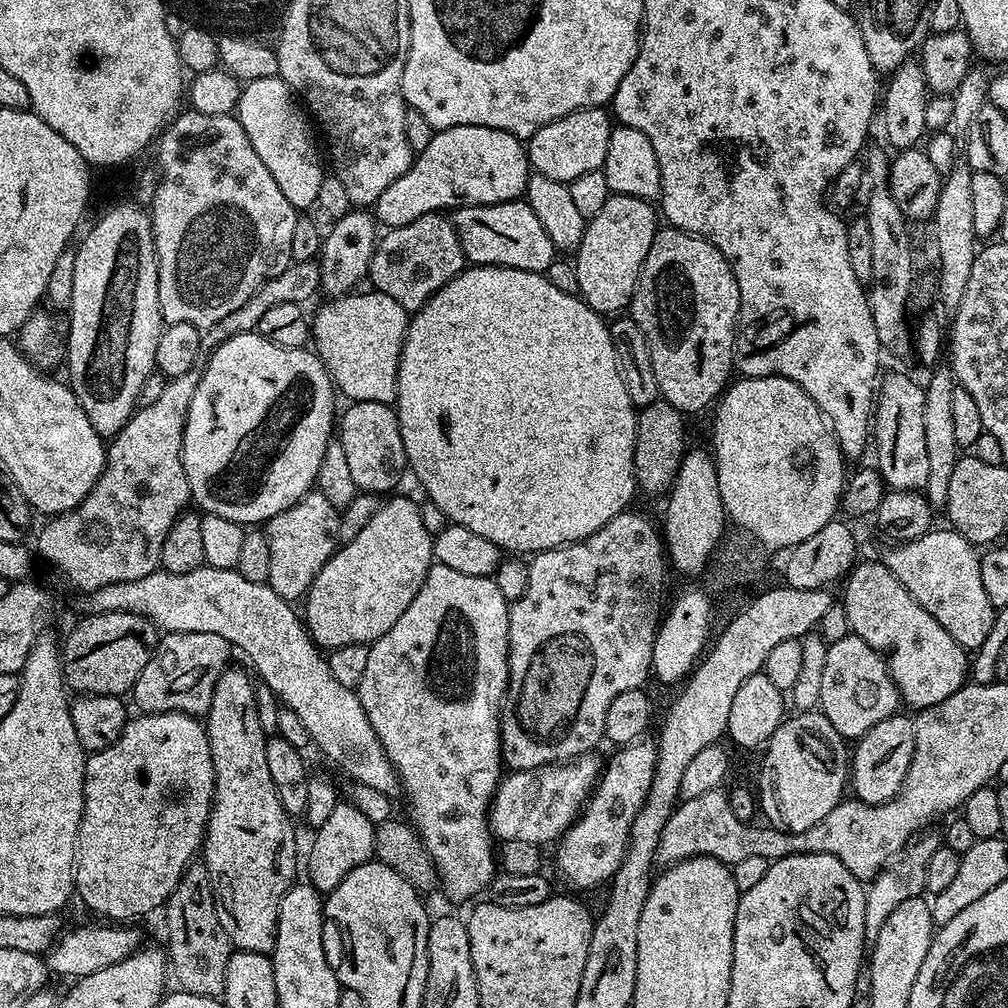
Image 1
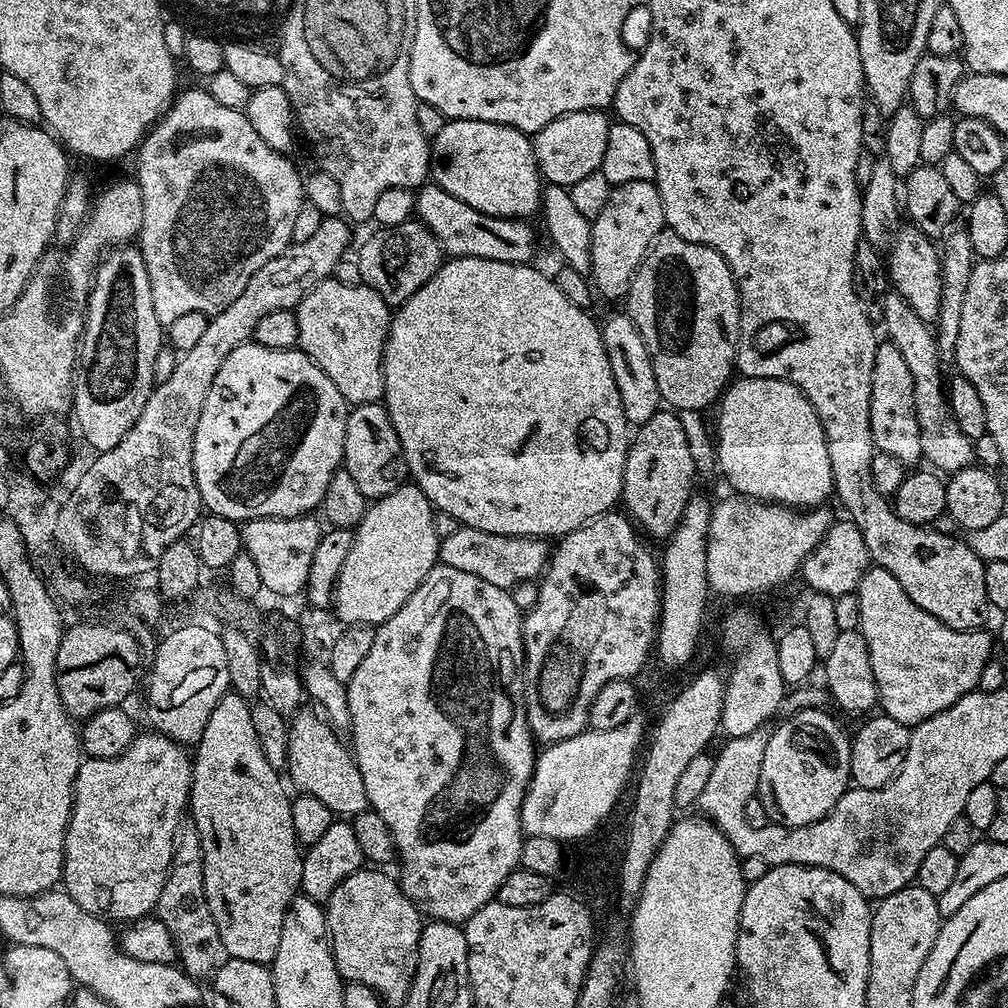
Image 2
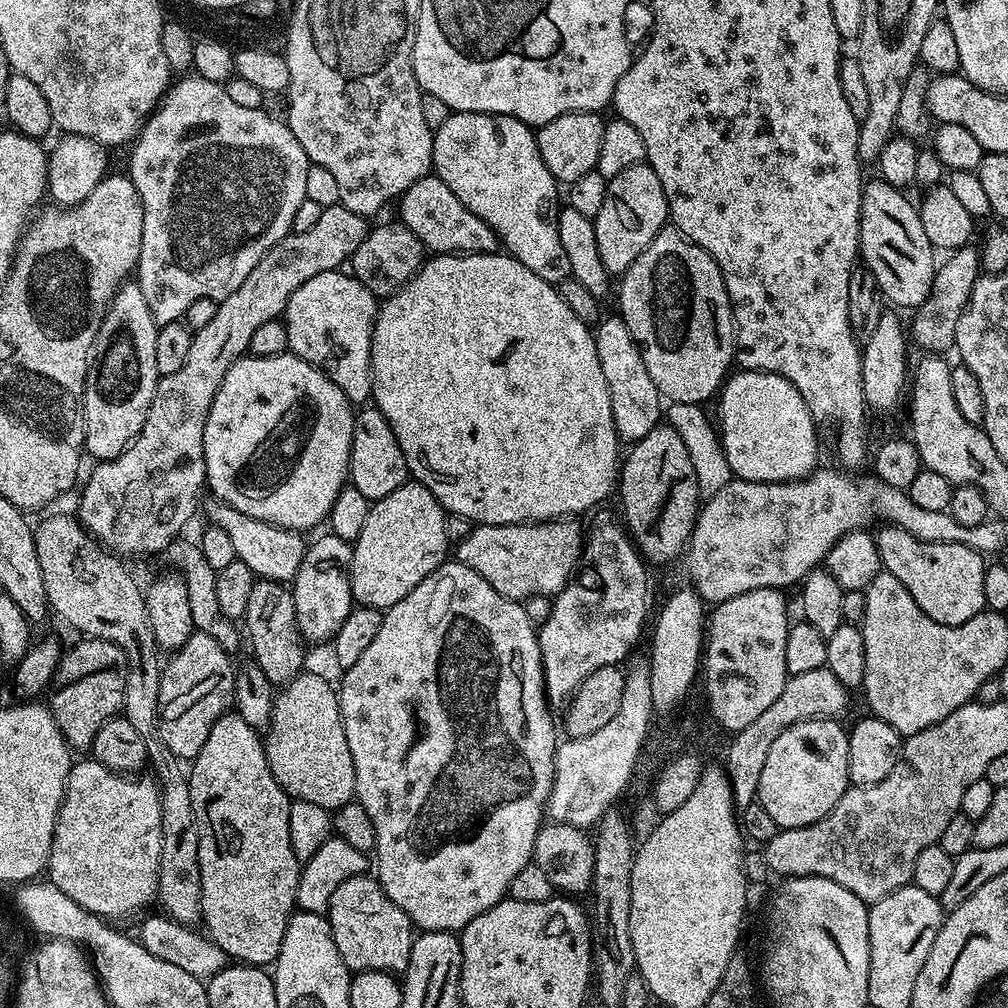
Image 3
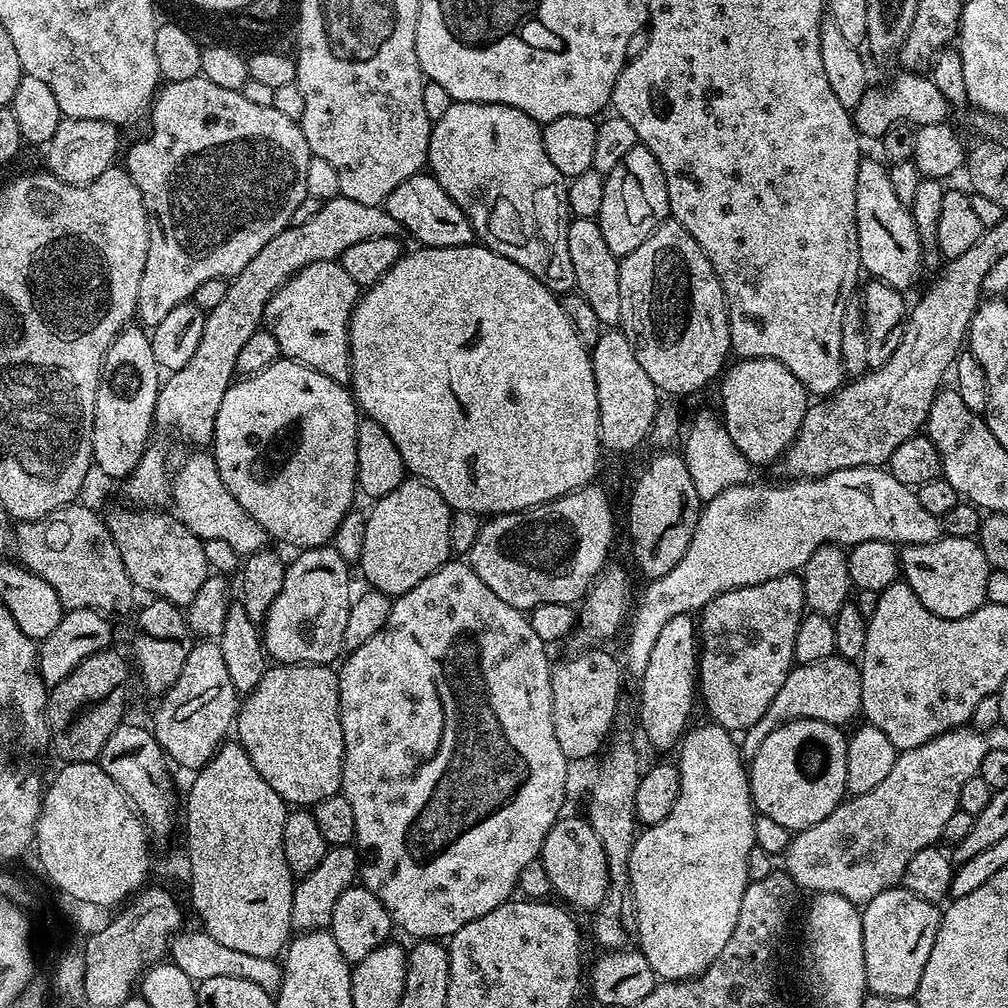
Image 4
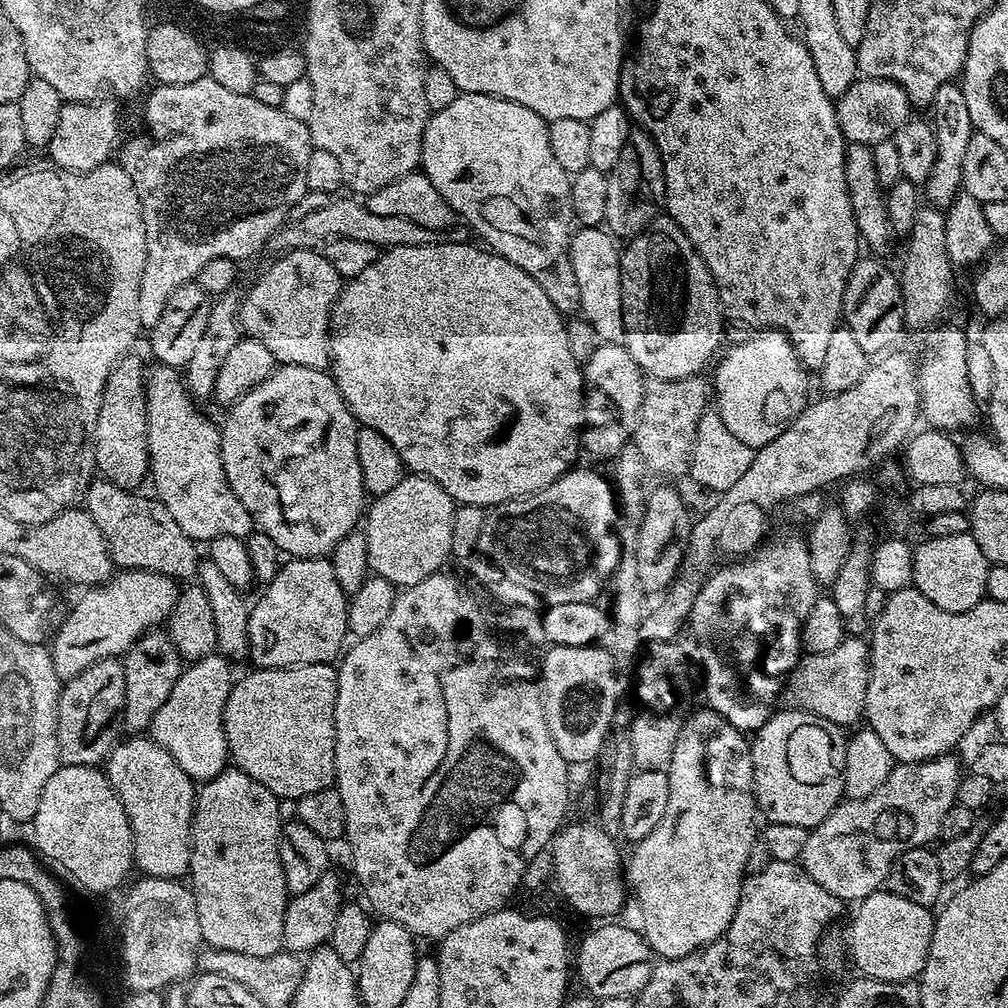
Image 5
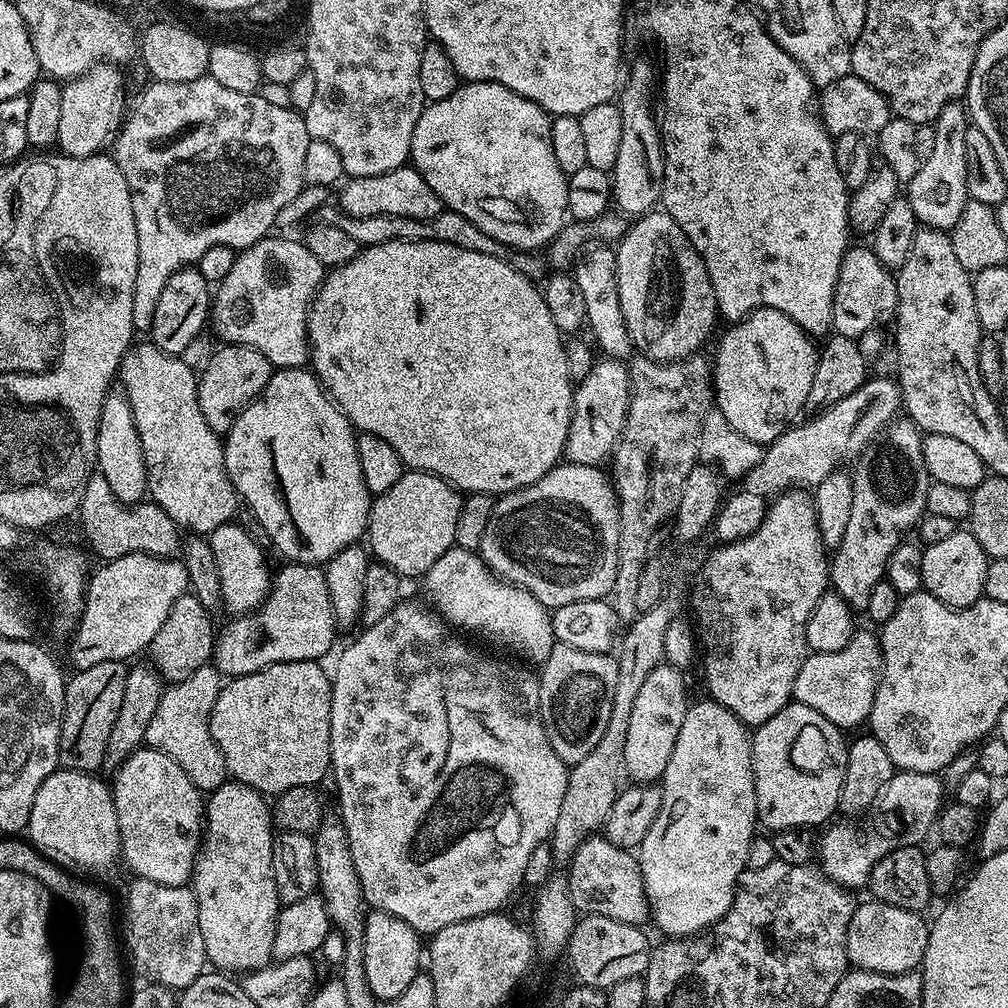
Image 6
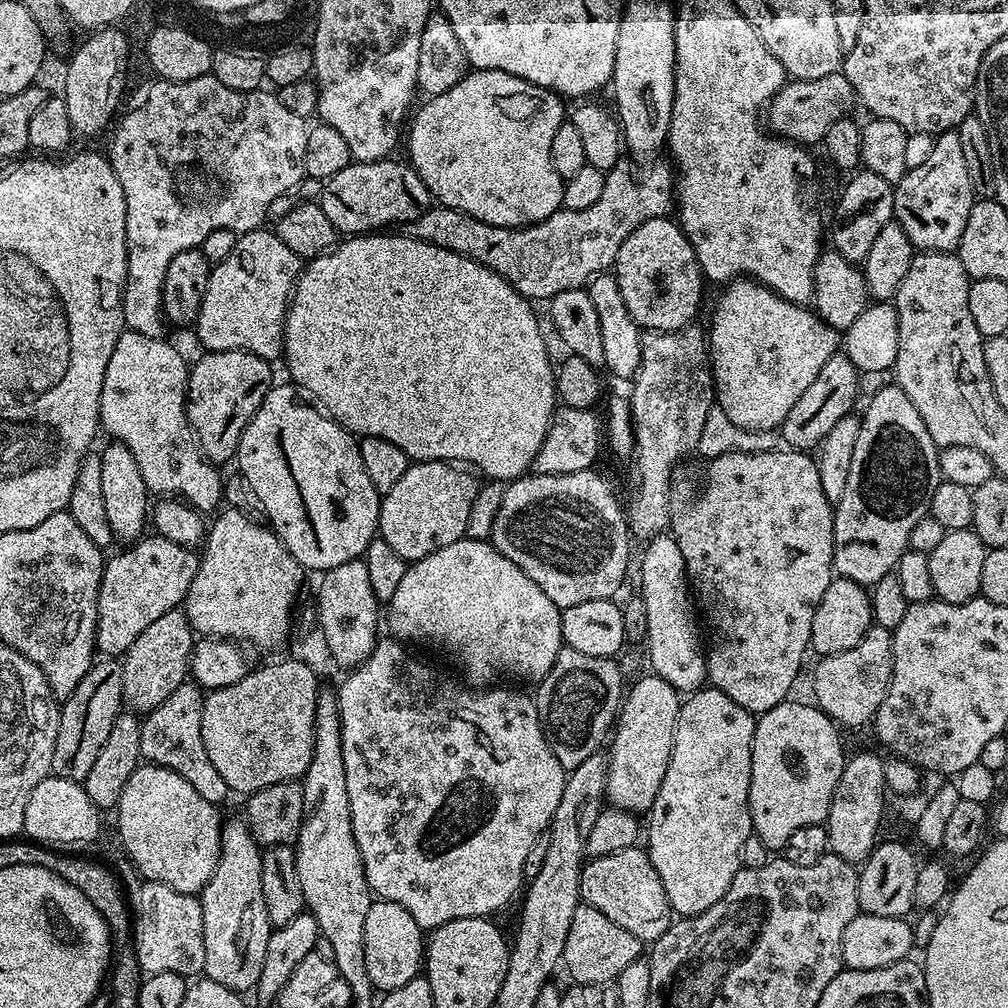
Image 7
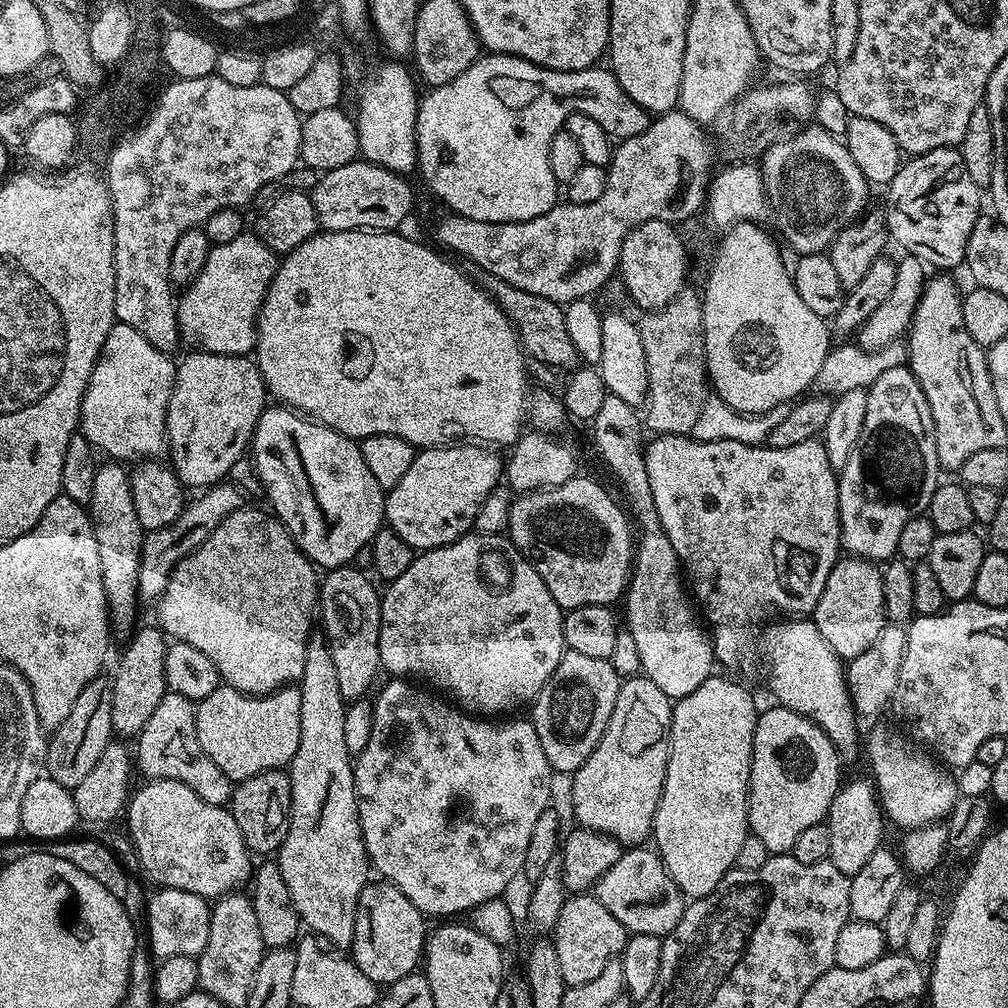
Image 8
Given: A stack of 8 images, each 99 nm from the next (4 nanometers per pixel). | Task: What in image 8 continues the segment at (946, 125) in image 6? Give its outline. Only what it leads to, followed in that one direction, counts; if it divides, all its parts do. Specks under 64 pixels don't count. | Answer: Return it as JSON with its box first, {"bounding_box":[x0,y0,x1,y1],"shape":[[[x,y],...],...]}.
{"bounding_box":[886,148,982,270],"shape":[[[939,148],[907,159],[886,186],[887,233],[907,255],[918,257],[940,270],[952,270],[964,261],[966,242],[974,222],[982,214],[982,190],[967,173],[959,149]]]}

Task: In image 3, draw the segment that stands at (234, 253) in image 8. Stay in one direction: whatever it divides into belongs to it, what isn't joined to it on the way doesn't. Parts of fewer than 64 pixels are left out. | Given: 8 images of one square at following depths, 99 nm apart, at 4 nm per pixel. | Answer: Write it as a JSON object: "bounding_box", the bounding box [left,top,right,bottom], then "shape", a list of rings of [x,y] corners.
{"bounding_box":[282,270,377,406],"shape":[[[344,270],[314,274],[310,282],[302,282],[302,286],[298,286],[294,294],[290,294],[284,307],[282,319],[291,355],[326,373],[330,382],[334,382],[334,386],[338,386],[338,390],[342,390],[342,394],[346,394],[346,398],[356,406],[363,405],[372,395],[372,331],[377,311],[377,296]]]}

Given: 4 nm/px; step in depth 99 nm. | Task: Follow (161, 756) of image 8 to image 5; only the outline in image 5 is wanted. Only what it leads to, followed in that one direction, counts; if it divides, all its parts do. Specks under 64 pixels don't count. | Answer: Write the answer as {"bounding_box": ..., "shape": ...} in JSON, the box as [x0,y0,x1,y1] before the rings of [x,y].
{"bounding_box":[151,654,234,782],"shape":[[[219,654],[191,661],[181,671],[178,682],[174,682],[170,698],[162,702],[162,710],[154,714],[151,739],[162,746],[194,782],[213,780],[230,764],[224,733],[224,699],[230,694],[234,683],[231,667],[233,665]]]}

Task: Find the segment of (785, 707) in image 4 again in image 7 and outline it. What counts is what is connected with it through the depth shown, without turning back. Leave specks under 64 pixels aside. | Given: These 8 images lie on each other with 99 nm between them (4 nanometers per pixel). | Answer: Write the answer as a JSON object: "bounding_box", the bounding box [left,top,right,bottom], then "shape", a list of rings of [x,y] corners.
{"bounding_box":[812,624,892,725],"shape":[[[877,624],[866,630],[858,646],[833,656],[821,656],[812,672],[812,692],[816,707],[837,725],[864,724],[875,717],[892,681],[892,629]]]}

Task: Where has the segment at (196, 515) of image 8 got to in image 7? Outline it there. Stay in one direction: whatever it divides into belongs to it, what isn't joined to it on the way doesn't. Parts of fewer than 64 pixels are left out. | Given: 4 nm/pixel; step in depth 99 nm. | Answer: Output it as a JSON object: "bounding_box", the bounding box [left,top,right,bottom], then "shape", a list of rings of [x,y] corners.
{"bounding_box":[96,534,198,658],"shape":[[[155,534],[145,535],[135,541],[125,552],[109,559],[104,566],[102,582],[98,590],[98,622],[96,623],[96,651],[108,658],[123,657],[125,650],[134,646],[134,638],[151,626],[156,619],[162,618],[172,608],[180,608],[190,590],[190,582],[194,582],[194,574],[198,556],[191,547],[170,542],[170,538],[162,538]]]}

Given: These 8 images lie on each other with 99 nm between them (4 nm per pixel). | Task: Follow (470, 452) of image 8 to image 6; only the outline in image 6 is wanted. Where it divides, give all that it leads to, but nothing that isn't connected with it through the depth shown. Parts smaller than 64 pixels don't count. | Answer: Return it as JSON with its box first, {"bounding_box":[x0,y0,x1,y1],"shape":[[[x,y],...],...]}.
{"bounding_box":[366,471,461,578],"shape":[[[405,471],[400,480],[390,486],[390,490],[371,501],[366,529],[366,540],[372,543],[371,555],[379,563],[393,568],[401,578],[423,577],[430,570],[430,566],[434,566],[434,562],[438,562],[438,558],[446,554],[446,550],[454,547],[454,525],[458,522],[461,499],[461,493],[442,477],[432,472]]]}

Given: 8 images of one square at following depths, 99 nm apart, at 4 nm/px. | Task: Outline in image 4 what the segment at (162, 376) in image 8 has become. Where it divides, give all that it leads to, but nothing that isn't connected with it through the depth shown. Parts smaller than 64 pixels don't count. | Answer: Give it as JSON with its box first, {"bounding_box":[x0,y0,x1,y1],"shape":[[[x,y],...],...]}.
{"bounding_box":[170,450,270,558],"shape":[[[204,450],[192,451],[196,452],[190,453],[181,462],[180,469],[177,472],[175,469],[170,476],[170,500],[173,505],[176,503],[176,508],[174,507],[176,519],[181,520],[199,540],[226,542],[226,546],[233,548],[237,556],[241,558],[247,558],[256,552],[265,551],[267,544],[264,543],[269,543],[270,540],[268,531],[240,505],[238,498],[234,498],[234,494],[230,494],[226,482],[222,482],[222,474],[216,465],[215,455],[209,454],[207,451],[204,453]]]}

